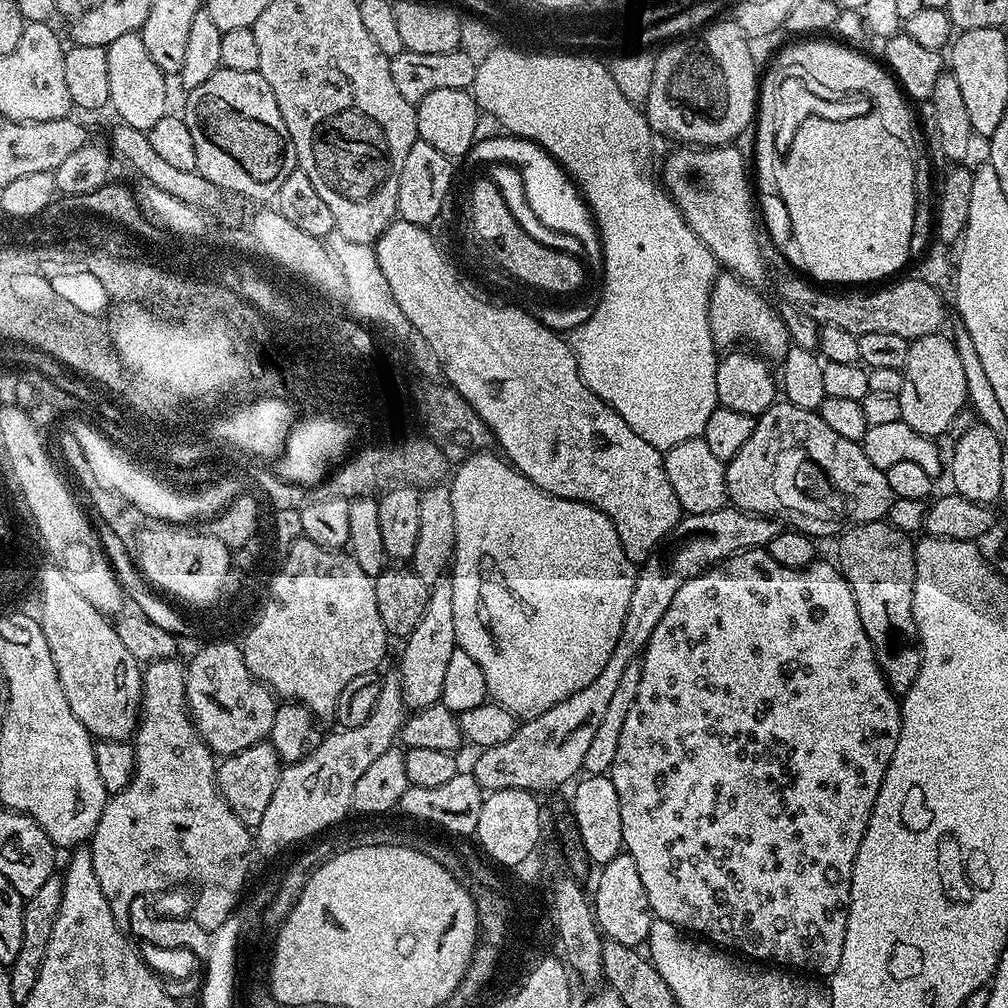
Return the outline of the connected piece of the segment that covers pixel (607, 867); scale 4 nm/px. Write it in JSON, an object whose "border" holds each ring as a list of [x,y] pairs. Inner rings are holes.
{"border":[[[627,850],[621,852],[599,869],[600,881],[596,884],[594,896],[595,921],[607,939],[627,948],[643,945],[648,939],[648,931],[653,922],[652,908],[646,898],[646,886],[638,875],[638,866]]]}

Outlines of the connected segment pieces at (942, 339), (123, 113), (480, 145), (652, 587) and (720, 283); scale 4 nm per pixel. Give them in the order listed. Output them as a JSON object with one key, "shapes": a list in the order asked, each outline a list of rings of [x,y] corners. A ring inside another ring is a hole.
{"shapes":[[[[937,334],[913,339],[908,346],[903,369],[904,381],[900,387],[900,419],[918,434],[940,438],[952,427],[958,410],[966,407],[968,391],[958,358],[956,345],[947,335]]],[[[139,32],[122,34],[120,38],[114,38],[106,49],[108,54],[108,65],[110,66],[110,94],[108,95],[108,104],[117,112],[119,123],[134,126],[139,132],[147,132],[166,114],[164,108],[168,104],[168,84],[164,72],[154,66],[154,58],[146,51],[146,42],[142,42]]],[[[511,134],[485,135],[477,139],[472,145],[470,160],[476,164],[491,166],[494,164],[509,164],[522,177],[522,190],[524,191],[525,204],[528,204],[536,215],[536,220],[548,232],[557,236],[568,236],[583,245],[585,257],[581,263],[585,269],[599,269],[602,264],[602,245],[596,221],[571,176],[560,167],[551,154],[545,152],[533,140],[521,140],[519,136]]],[[[731,506],[710,510],[706,514],[681,515],[679,522],[670,533],[670,539],[663,545],[662,551],[659,554],[649,556],[643,564],[639,565],[636,581],[634,582],[634,594],[630,594],[630,610],[626,614],[626,622],[622,622],[622,634],[618,638],[606,666],[600,671],[604,675],[602,682],[604,682],[606,692],[615,694],[621,691],[620,679],[623,678],[624,671],[631,666],[632,659],[634,659],[634,664],[637,657],[643,653],[645,646],[648,644],[650,634],[654,632],[654,626],[658,626],[658,622],[662,618],[662,614],[666,614],[674,594],[678,592],[686,581],[704,571],[705,568],[711,568],[719,564],[721,560],[727,560],[730,554],[750,548],[765,547],[781,531],[782,526],[777,519],[754,516],[742,511],[740,508]]],[[[724,270],[712,281],[712,293],[708,303],[710,334],[713,344],[728,350],[733,346],[751,346],[759,355],[776,362],[790,347],[790,339],[779,311],[760,293],[759,287],[739,280]]]]}

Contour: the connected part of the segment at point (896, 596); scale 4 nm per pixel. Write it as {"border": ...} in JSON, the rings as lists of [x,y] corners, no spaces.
{"border":[[[887,519],[853,524],[845,527],[839,536],[840,545],[836,548],[837,558],[835,559],[854,594],[854,602],[862,618],[862,630],[866,630],[872,647],[876,650],[876,661],[880,663],[882,674],[887,678],[892,691],[903,694],[908,691],[914,678],[918,678],[920,669],[920,635],[912,617],[914,582],[916,581],[916,549],[913,537],[894,527]]]}

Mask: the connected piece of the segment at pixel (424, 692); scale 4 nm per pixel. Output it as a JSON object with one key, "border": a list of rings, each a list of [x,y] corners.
{"border":[[[447,575],[439,578],[428,589],[429,601],[426,602],[425,613],[421,621],[403,641],[404,649],[400,652],[400,670],[398,677],[401,684],[401,692],[404,695],[404,703],[409,709],[428,708],[431,704],[440,703],[442,694],[442,681],[446,678],[446,666],[450,663],[450,654],[454,654],[456,647],[456,635],[454,634],[454,586]]]}

